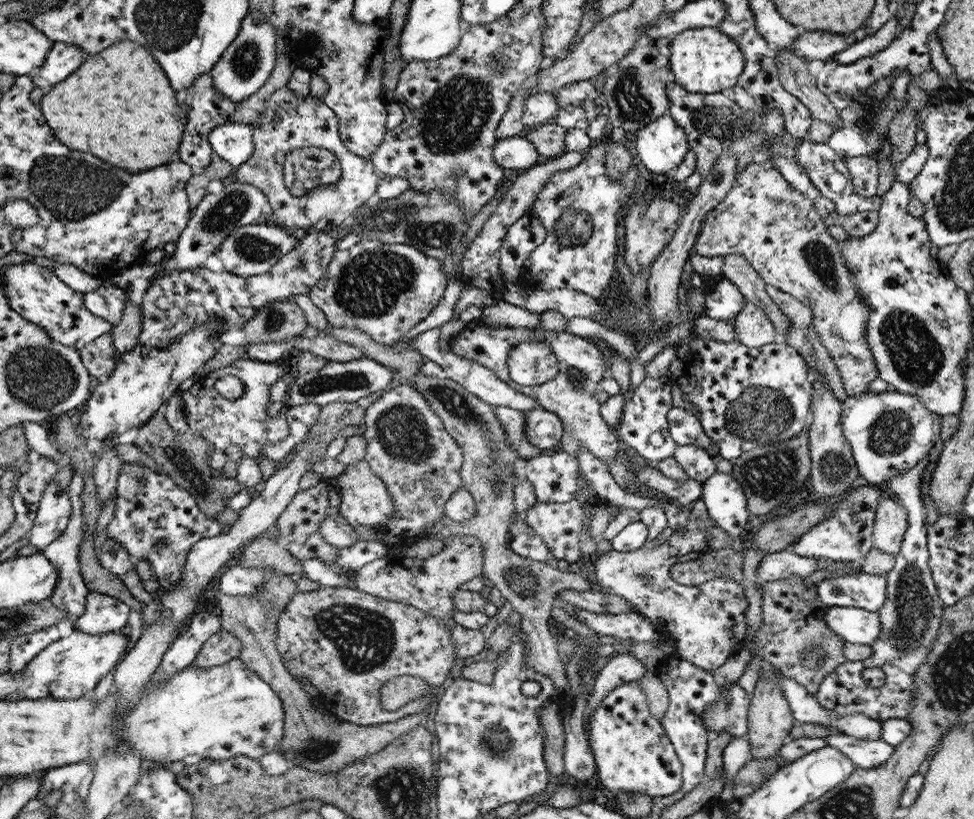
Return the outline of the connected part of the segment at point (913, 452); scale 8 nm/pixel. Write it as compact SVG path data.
M870 390L859 395L846 397L842 404L840 422L842 432L852 448L852 456L863 482L872 485L882 484L892 475L898 475L916 465L924 455L936 444L940 436L941 417L926 408L918 396L912 396L897 391L872 392Z

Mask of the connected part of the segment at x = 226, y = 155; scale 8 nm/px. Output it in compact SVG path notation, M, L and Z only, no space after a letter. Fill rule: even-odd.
M230 123L216 126L210 131L211 150L237 169L248 162L256 150L253 128L249 123Z

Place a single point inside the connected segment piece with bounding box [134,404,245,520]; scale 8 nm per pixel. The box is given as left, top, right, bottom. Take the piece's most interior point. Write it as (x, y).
(184, 456)

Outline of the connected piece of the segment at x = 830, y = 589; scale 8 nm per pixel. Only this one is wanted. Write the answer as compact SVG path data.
M857 574L823 580L816 586L818 599L828 607L863 608L877 612L886 602L886 575Z

